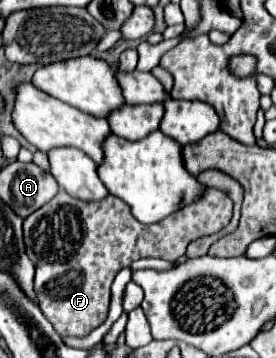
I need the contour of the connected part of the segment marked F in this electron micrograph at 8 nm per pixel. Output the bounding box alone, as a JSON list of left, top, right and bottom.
[24,188,232,338]

